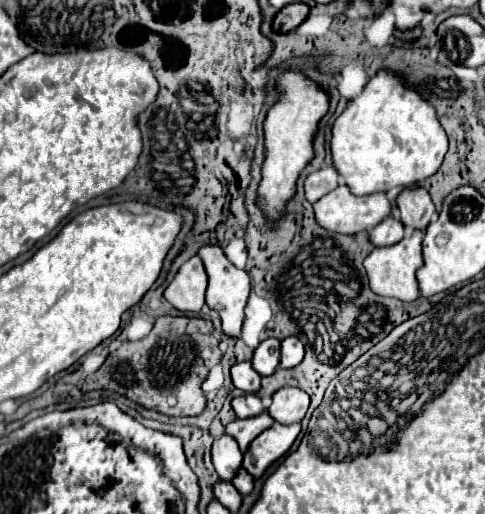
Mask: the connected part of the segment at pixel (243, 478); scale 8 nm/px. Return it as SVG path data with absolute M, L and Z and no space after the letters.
M239 469L231 483L235 485L235 489L237 489L241 495L249 495L249 493L253 491L253 477L251 477L245 469Z

